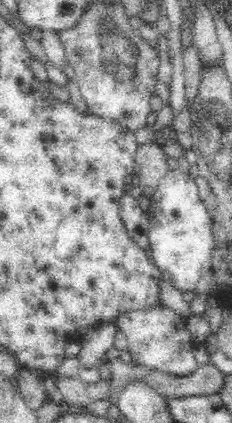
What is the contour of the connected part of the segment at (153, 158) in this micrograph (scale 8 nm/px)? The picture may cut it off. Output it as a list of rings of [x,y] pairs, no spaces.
[[[154,143],[139,145],[135,154],[135,169],[133,174],[138,178],[136,185],[142,190],[142,196],[150,199],[158,183],[168,174],[170,168],[166,164],[168,157]]]

